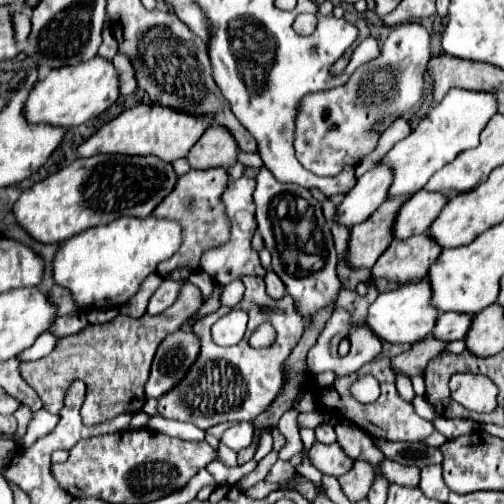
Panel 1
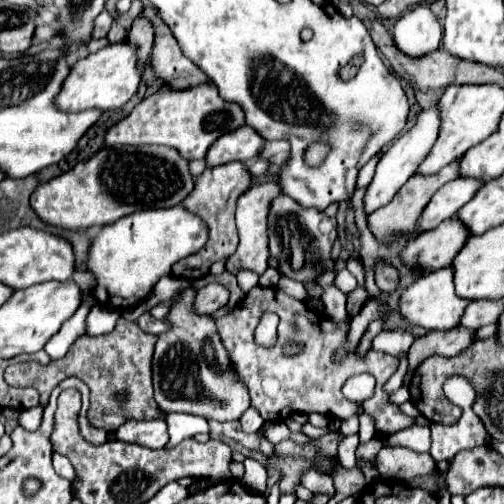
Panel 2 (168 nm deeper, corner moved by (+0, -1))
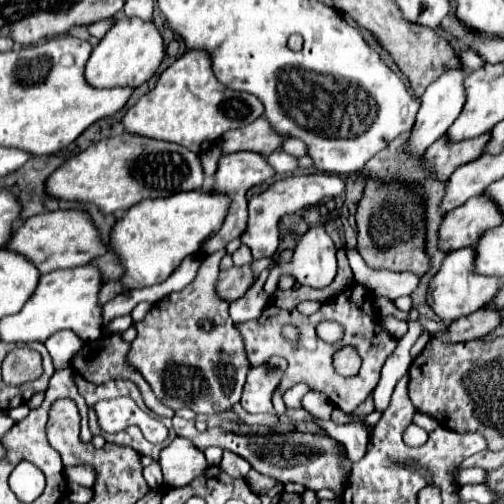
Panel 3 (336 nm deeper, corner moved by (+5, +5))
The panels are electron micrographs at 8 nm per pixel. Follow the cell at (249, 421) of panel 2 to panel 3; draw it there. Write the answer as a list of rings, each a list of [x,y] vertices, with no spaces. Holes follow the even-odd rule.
[[[274,356],[266,366],[254,366],[248,372],[242,400],[240,404],[250,412],[250,414],[276,414],[272,406],[272,392],[276,390],[278,382],[282,380],[282,374],[286,370],[288,362],[286,358]]]

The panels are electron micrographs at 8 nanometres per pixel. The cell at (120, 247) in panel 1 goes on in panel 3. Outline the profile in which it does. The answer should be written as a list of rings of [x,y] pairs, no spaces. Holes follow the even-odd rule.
[[[188,190],[170,198],[142,200],[132,206],[114,224],[110,236],[110,244],[126,268],[124,286],[132,290],[164,282],[186,256],[196,254],[222,228],[228,208],[230,196],[218,190]]]

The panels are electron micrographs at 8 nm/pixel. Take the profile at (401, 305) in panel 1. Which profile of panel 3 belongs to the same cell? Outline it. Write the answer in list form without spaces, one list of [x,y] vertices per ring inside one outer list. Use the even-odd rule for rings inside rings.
[[[462,248],[454,250],[446,256],[440,272],[434,276],[430,290],[428,290],[428,304],[442,320],[458,320],[462,316],[470,316],[474,310],[484,308],[490,298],[498,292],[498,286],[502,286],[502,278],[490,278],[474,274],[474,248]]]

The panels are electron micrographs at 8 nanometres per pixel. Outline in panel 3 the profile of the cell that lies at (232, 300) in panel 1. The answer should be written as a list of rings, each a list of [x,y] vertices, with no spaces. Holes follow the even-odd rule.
[[[244,244],[232,254],[232,258],[234,258],[234,264],[236,266],[244,266],[244,264],[250,264],[252,262],[252,254],[250,254],[250,248],[246,248]]]

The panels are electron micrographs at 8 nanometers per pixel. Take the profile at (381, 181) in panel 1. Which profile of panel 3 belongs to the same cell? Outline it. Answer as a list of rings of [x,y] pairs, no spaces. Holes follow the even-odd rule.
[[[450,68],[436,82],[432,82],[428,86],[428,90],[424,92],[424,96],[420,98],[422,106],[418,110],[416,124],[412,128],[412,138],[406,144],[406,150],[410,154],[422,154],[422,152],[426,152],[428,146],[432,146],[440,136],[446,134],[446,130],[452,126],[454,118],[458,118],[458,114],[462,112],[462,106],[466,104],[466,88],[464,88],[466,74],[468,74],[466,68]]]

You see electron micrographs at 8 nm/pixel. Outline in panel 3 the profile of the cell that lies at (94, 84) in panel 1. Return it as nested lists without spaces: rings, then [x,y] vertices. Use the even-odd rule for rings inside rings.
[[[120,18],[92,50],[92,56],[86,64],[86,80],[96,88],[114,88],[114,86],[132,86],[148,82],[158,66],[164,60],[164,38],[158,32],[154,22],[142,18]]]

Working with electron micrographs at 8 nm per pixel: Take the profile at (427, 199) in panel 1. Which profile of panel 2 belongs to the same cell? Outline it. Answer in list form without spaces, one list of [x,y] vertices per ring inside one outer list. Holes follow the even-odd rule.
[[[457,178],[453,182],[447,182],[429,200],[427,208],[423,210],[421,218],[417,220],[417,228],[421,232],[437,228],[443,220],[451,218],[465,202],[469,202],[481,186],[483,186],[483,182],[473,180],[473,178]]]

